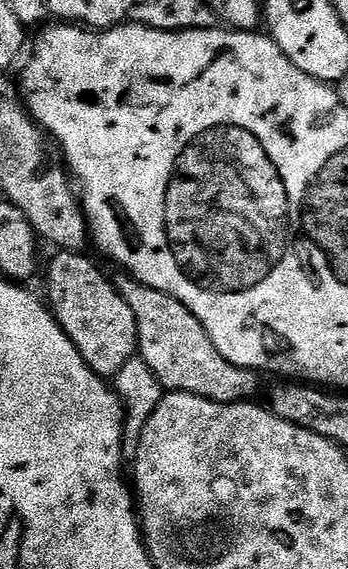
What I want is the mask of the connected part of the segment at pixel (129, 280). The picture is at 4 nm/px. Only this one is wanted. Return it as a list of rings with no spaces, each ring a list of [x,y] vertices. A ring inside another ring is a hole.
[[[126,272],[120,275],[114,279],[115,289],[125,304],[133,308],[139,333],[138,353],[164,391],[180,390],[214,402],[242,402],[256,397],[255,389],[259,386],[256,371],[242,370],[225,360],[225,356],[217,352],[213,340],[209,340],[209,332],[205,332],[201,320],[197,320],[181,300],[141,284]]]

